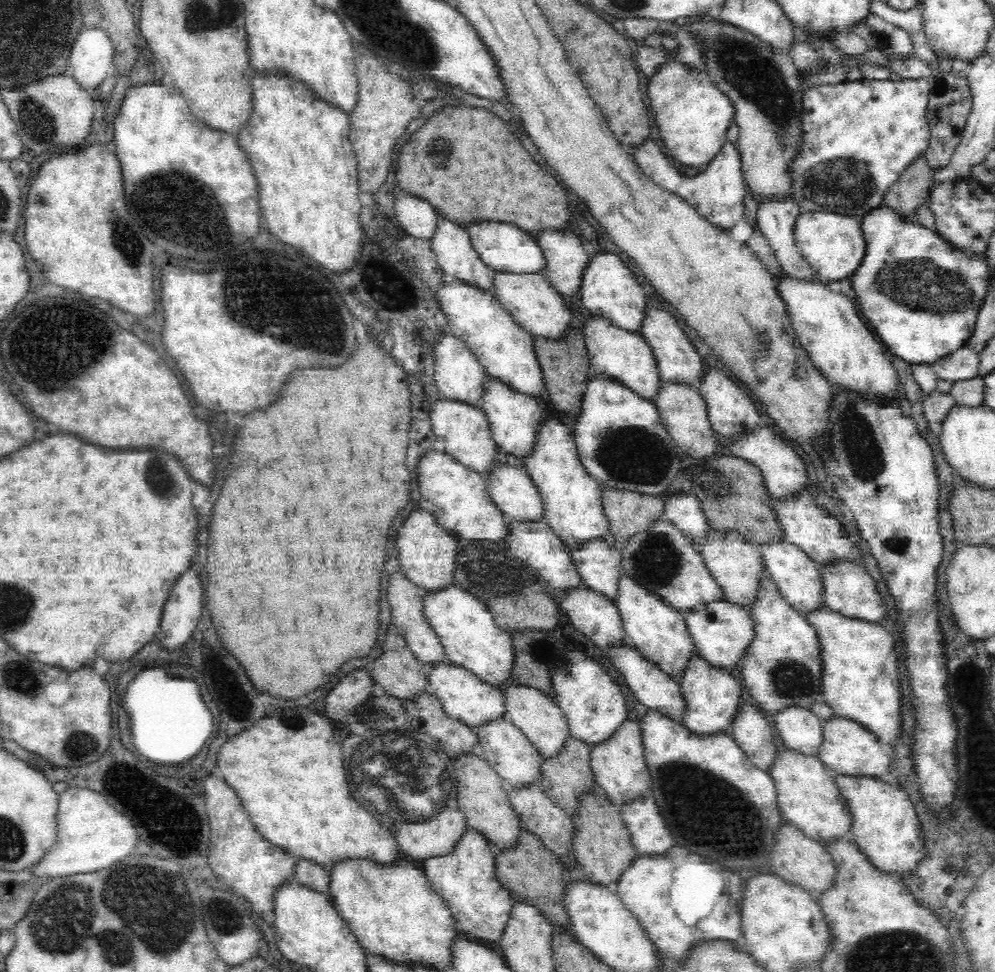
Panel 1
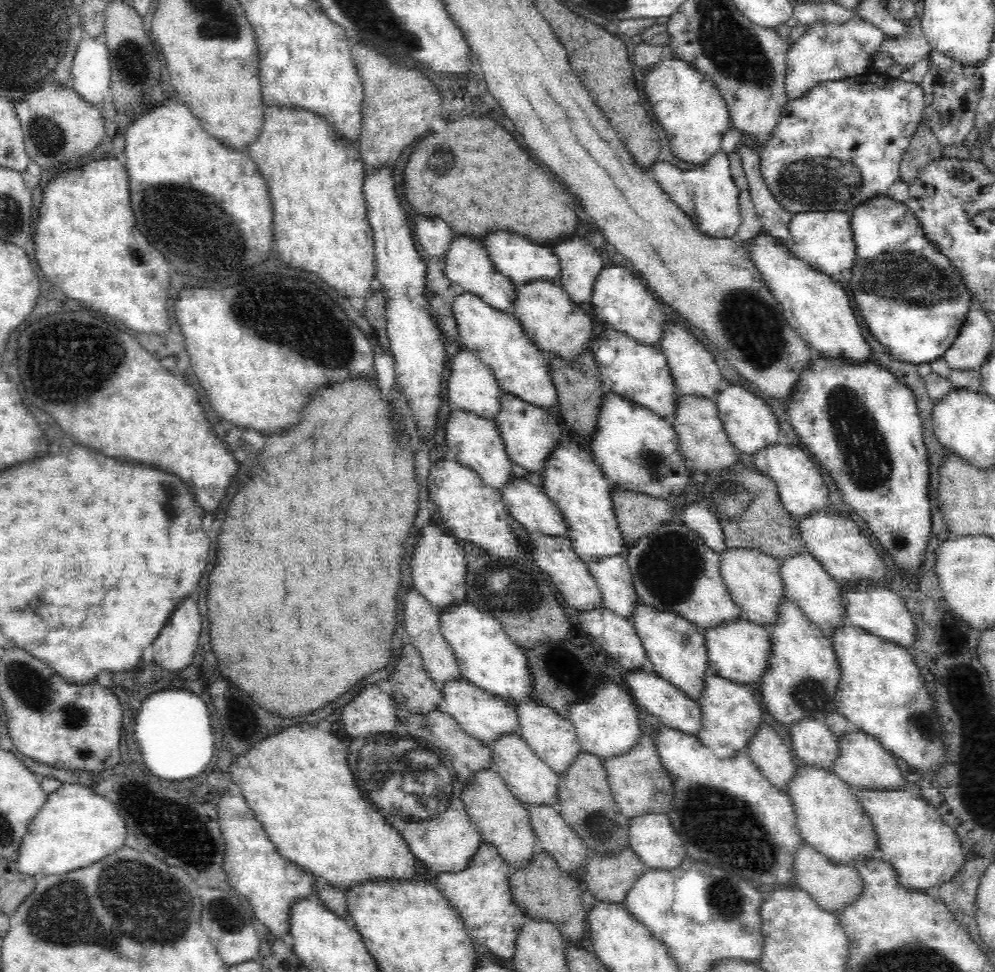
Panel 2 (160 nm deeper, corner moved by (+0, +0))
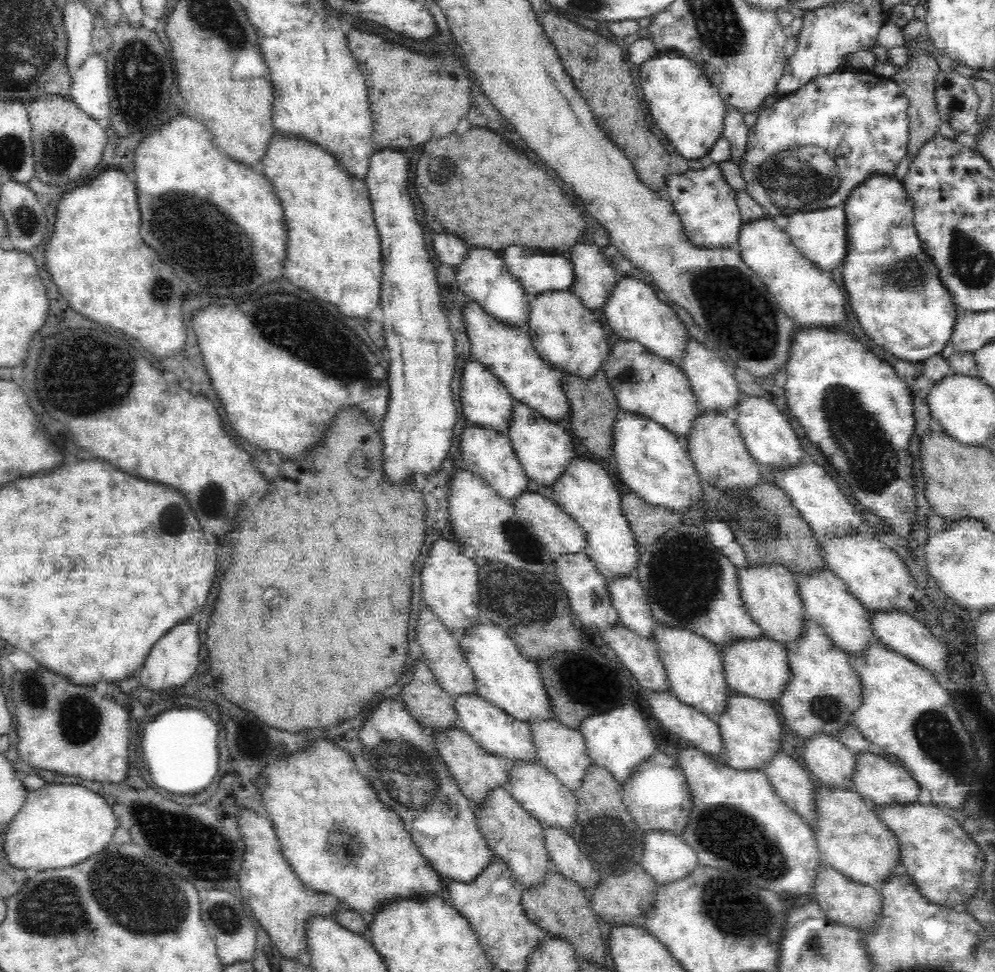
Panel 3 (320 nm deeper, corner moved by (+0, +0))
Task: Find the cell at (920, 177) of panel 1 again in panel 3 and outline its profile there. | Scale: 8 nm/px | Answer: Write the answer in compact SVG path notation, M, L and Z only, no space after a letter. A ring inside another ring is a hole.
M908 48L908 53L912 55L912 60L906 68L901 68L896 74L891 77L891 80L897 82L901 86L905 96L908 97L908 116L909 116L909 143L907 146L908 160L912 162L915 156L918 156L918 152L934 139L934 136L939 134L940 124L942 124L941 118L937 111L937 104L935 101L934 79L936 73L940 71L937 62L923 52L915 52Z

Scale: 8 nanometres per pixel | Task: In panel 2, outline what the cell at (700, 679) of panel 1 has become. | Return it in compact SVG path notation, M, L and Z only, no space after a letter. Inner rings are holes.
M710 671L704 675L697 701L700 724L696 738L721 757L732 756L736 751L744 749L750 736L754 736L757 722L762 719L762 707L748 685L728 680Z

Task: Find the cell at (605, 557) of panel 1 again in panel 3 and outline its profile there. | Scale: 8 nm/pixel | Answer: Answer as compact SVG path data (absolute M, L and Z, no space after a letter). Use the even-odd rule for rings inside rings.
M636 574L616 575L606 579L612 606L616 609L619 622L632 632L651 638L651 628L658 623L651 615Z

